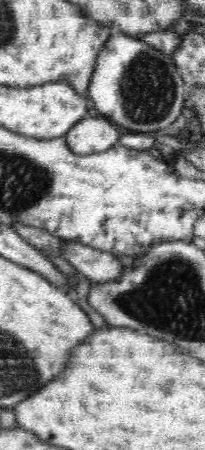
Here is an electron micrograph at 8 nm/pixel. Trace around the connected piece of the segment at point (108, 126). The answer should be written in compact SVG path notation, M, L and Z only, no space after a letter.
M93 114L78 121L64 137L74 154L89 155L111 149L118 144L121 136L116 124L103 116Z

